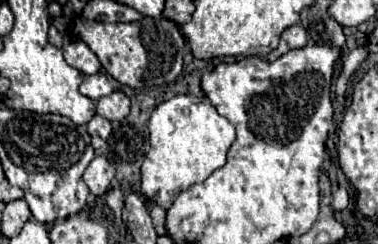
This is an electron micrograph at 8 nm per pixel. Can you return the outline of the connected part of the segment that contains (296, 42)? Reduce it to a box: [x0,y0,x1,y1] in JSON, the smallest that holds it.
[267,24,307,62]

